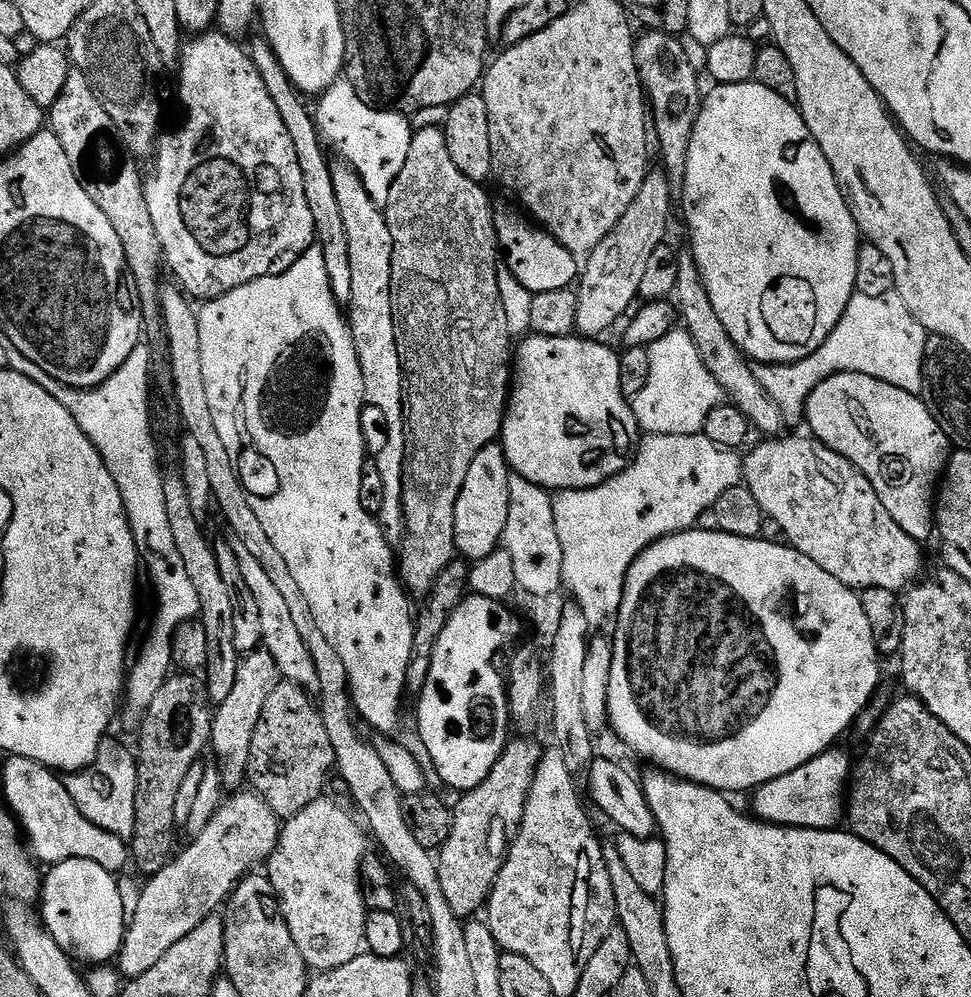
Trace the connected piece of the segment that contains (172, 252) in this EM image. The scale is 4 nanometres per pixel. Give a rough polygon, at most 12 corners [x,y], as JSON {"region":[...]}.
{"region":[[183,45],[181,132],[144,180],[193,301],[316,244],[258,66]]}

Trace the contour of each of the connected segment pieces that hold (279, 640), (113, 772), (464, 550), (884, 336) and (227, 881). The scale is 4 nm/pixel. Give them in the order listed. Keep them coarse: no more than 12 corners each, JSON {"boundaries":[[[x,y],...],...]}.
{"boundaries":[[[233,543],[262,621],[263,651],[283,679],[315,685],[306,650],[274,581]],[[105,738],[63,781],[82,818],[128,842],[136,752]],[[487,444],[454,506],[465,561],[501,547],[510,514],[508,459]],[[895,292],[857,294],[814,354],[763,365],[788,426],[839,372],[922,390],[929,333]],[[233,791],[147,877],[121,977],[146,974],[271,856],[281,817]]]}

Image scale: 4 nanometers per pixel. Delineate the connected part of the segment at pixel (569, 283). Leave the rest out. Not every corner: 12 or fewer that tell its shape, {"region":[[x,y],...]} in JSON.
{"region":[[497,207],[503,263],[533,294],[572,288],[581,261],[523,211]]}

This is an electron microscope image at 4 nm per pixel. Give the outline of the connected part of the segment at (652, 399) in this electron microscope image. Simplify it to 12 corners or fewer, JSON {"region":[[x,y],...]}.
{"region":[[694,338],[649,345],[650,379],[630,400],[651,435],[703,433],[726,397]]}

